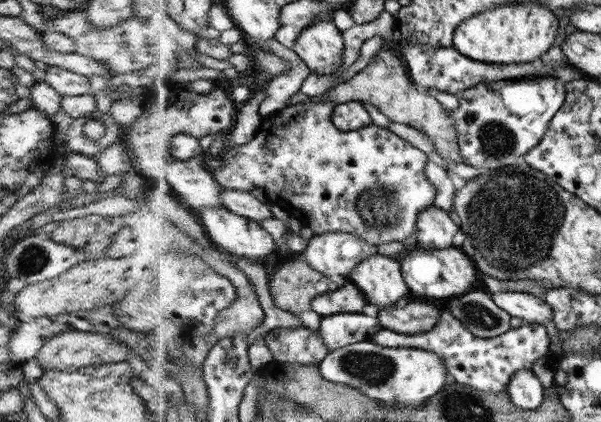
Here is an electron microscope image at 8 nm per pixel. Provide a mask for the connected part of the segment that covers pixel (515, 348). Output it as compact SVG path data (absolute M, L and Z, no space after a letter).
M450 311L442 313L442 319L438 325L423 334L405 335L403 332L393 331L391 328L383 328L373 341L382 347L414 348L435 352L445 362L447 375L451 382L469 385L479 391L494 391L496 394L507 390L510 379L518 371L532 371L533 363L537 359L547 356L550 349L550 339L545 324L525 323L517 329L510 329L507 333L498 335L498 337L480 339L473 335L462 320L451 314Z

